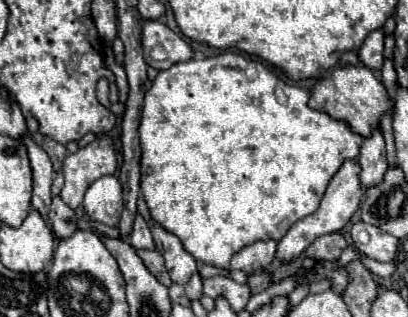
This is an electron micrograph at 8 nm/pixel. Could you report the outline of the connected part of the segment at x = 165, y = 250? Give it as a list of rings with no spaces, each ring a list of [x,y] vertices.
[[[157,223],[153,225],[151,233],[153,233],[153,239],[155,239],[157,251],[165,259],[165,267],[167,267],[173,283],[185,285],[189,281],[189,277],[197,271],[197,261],[183,249],[181,241],[175,235],[167,233]]]

